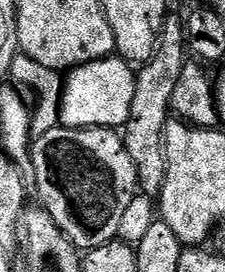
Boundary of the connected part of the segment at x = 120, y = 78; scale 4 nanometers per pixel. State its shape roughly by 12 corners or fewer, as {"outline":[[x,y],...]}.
{"outline":[[116,54],[63,80],[61,124],[124,129],[135,98]]}

